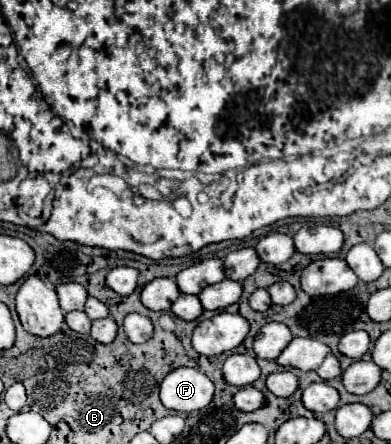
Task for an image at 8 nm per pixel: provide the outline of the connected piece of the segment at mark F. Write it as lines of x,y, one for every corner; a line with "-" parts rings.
179,367
161,383
161,403
179,413
203,409
213,399
211,379
195,367

